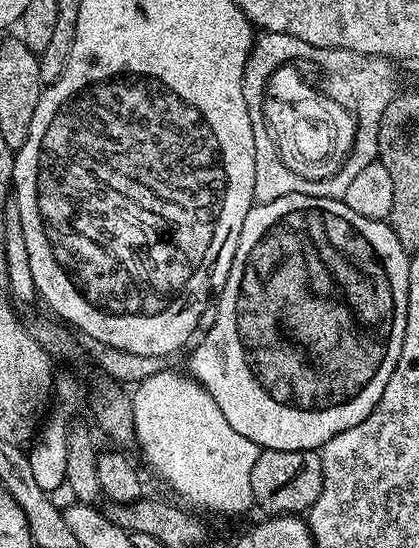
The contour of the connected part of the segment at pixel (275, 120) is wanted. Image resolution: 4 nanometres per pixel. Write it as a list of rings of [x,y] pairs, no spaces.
[[[313,56],[298,57],[270,77],[264,96],[268,133],[275,141],[286,169],[307,179],[325,179],[327,175],[334,174],[344,163],[344,158],[352,149],[352,142],[356,140],[353,112],[312,84],[322,82],[326,70],[326,66]]]

